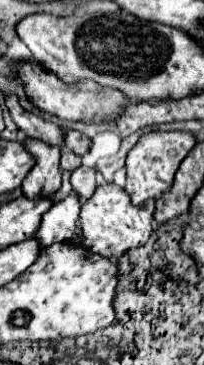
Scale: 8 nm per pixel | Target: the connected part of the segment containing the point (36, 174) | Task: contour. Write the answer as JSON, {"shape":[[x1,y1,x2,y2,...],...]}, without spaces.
{"shape":[[27,139,25,147,35,155,35,167,23,179,21,191,27,199,53,197,61,187,61,167,59,155,61,149,49,149,49,145,41,145,41,141]]}

